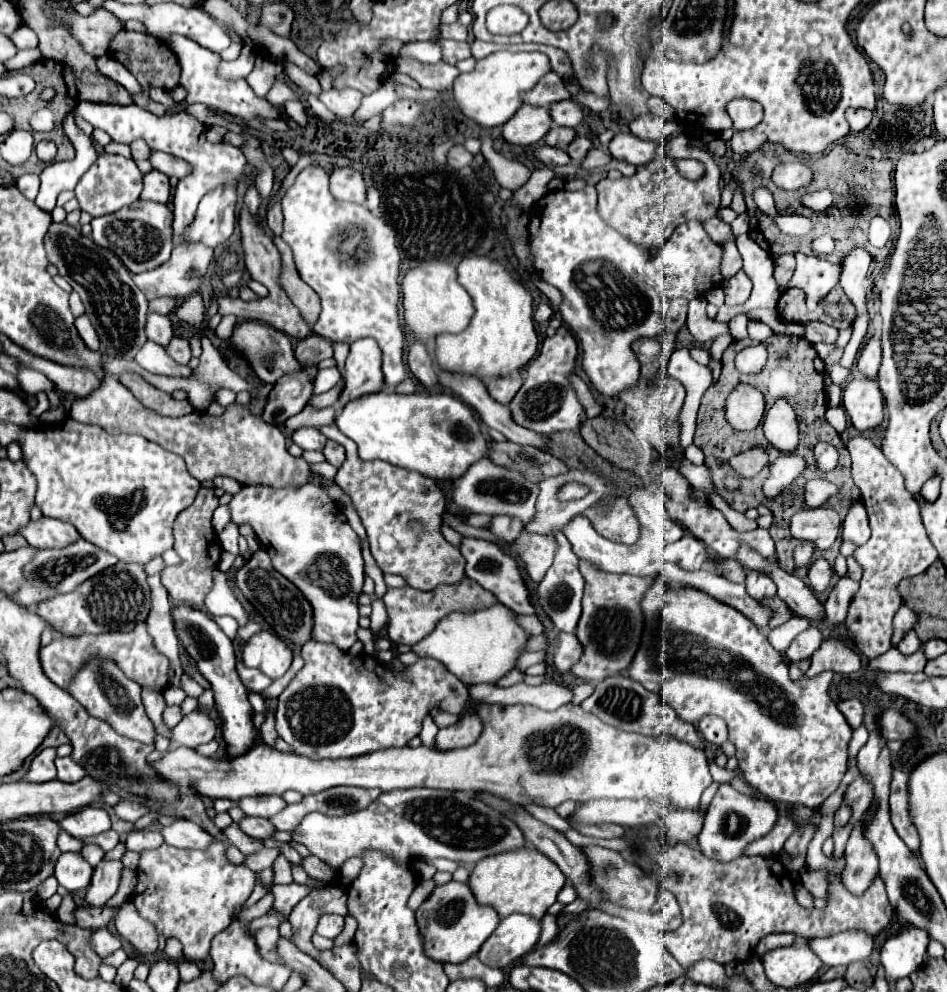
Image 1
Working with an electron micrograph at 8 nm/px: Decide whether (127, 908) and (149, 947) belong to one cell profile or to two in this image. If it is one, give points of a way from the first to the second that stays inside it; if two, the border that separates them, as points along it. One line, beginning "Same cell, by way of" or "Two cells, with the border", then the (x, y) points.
Same cell, by way of (141, 928)

